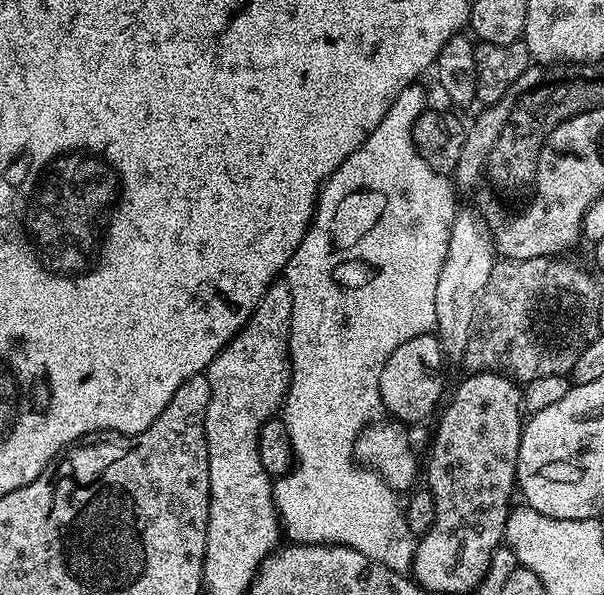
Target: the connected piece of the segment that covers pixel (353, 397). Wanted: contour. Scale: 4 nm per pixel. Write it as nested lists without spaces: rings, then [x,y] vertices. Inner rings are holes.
[[[413,83],[402,89],[397,95],[397,99],[393,99],[393,103],[385,111],[381,123],[377,123],[377,127],[373,127],[373,131],[367,136],[365,143],[361,143],[361,147],[357,147],[357,151],[353,151],[353,155],[349,155],[349,159],[345,159],[345,163],[341,163],[341,167],[337,167],[335,174],[323,183],[323,188],[319,190],[319,200],[315,206],[311,226],[301,239],[297,251],[293,251],[285,270],[285,280],[289,291],[293,294],[293,319],[289,334],[291,386],[287,388],[287,398],[283,400],[281,416],[291,440],[293,464],[289,473],[274,482],[271,494],[275,500],[275,510],[279,512],[282,532],[286,536],[288,533],[291,536],[288,538],[292,542],[301,545],[344,545],[350,549],[361,551],[361,555],[373,557],[375,553],[379,553],[385,547],[385,536],[390,530],[393,507],[397,504],[397,494],[395,490],[387,486],[385,479],[381,479],[374,469],[368,469],[355,460],[355,440],[368,425],[380,416],[378,413],[381,413],[383,409],[379,384],[381,383],[381,371],[385,367],[389,355],[393,355],[393,351],[397,351],[397,347],[401,347],[401,343],[409,343],[409,339],[422,333],[430,333],[435,329],[437,275],[441,275],[441,267],[445,263],[451,224],[455,222],[457,212],[456,190],[453,188],[452,182],[444,174],[434,173],[429,167],[429,163],[425,163],[425,159],[421,159],[421,155],[415,153],[413,123],[417,123],[417,119],[423,114],[424,108],[428,104],[427,93],[421,86],[422,84]]]

